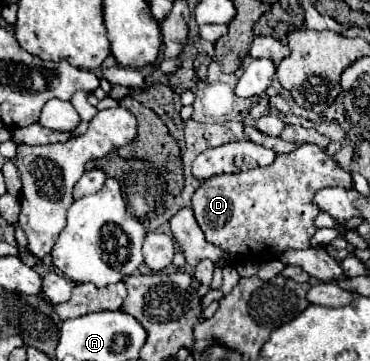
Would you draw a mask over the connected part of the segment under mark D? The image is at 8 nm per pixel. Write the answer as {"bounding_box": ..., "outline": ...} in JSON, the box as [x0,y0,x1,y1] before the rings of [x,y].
{"bounding_box":[191,145,351,261],"outline":[[[301,145],[287,155],[277,155],[275,161],[267,167],[253,167],[247,171],[231,173],[231,175],[215,175],[205,179],[199,189],[193,193],[191,207],[195,219],[205,233],[205,239],[229,255],[241,259],[249,253],[263,253],[263,261],[279,259],[285,249],[307,249],[309,239],[317,231],[313,219],[319,215],[319,209],[311,203],[313,195],[323,187],[351,187],[351,173],[339,167],[323,149],[317,145]]]}

